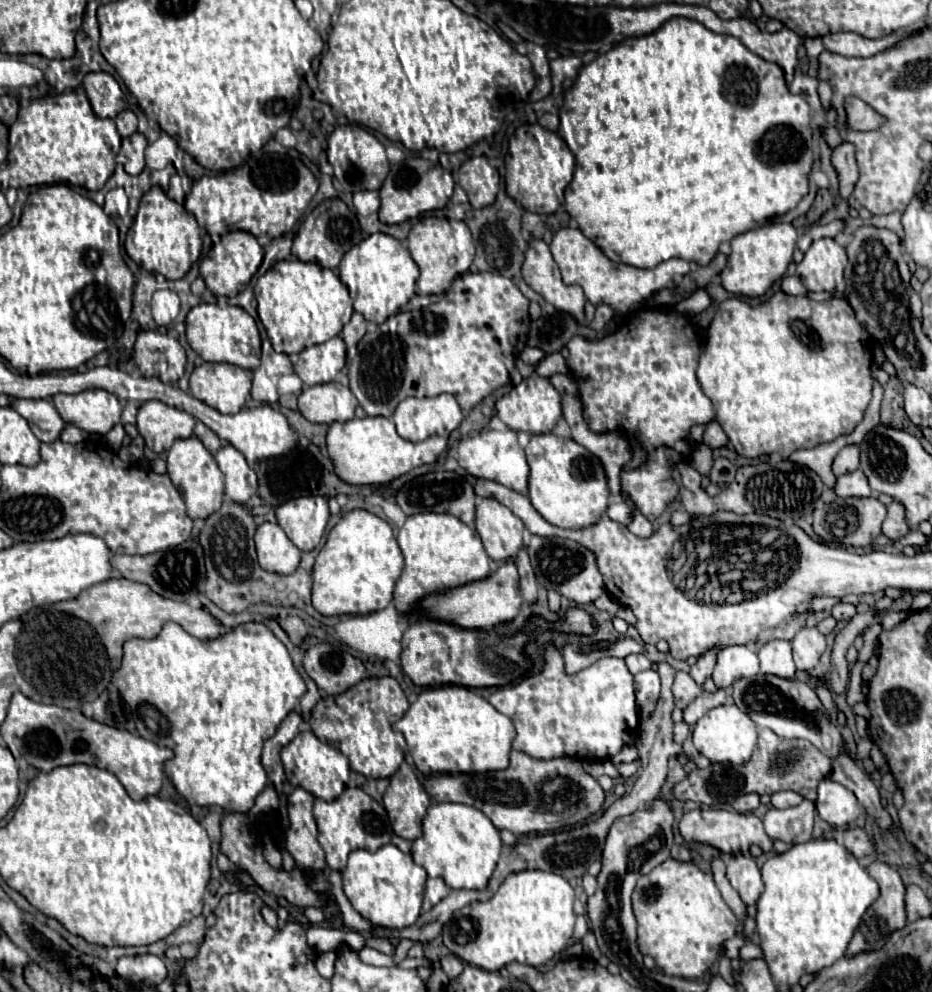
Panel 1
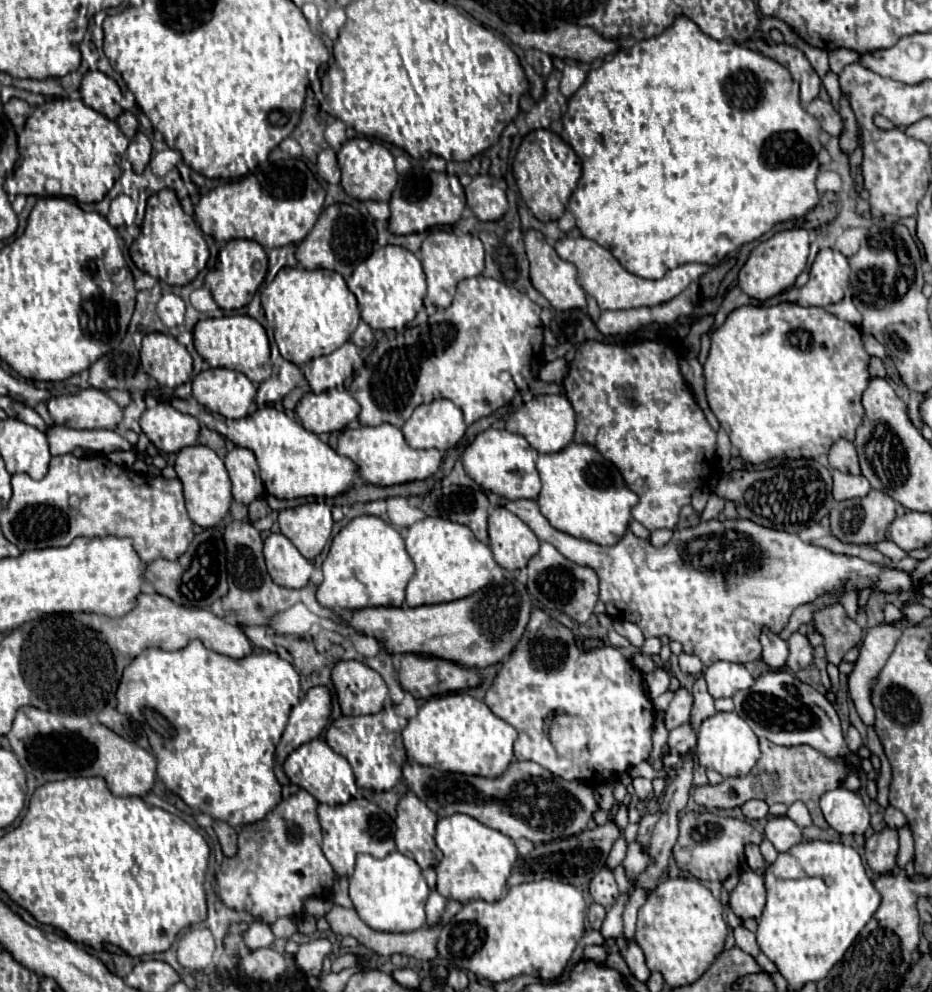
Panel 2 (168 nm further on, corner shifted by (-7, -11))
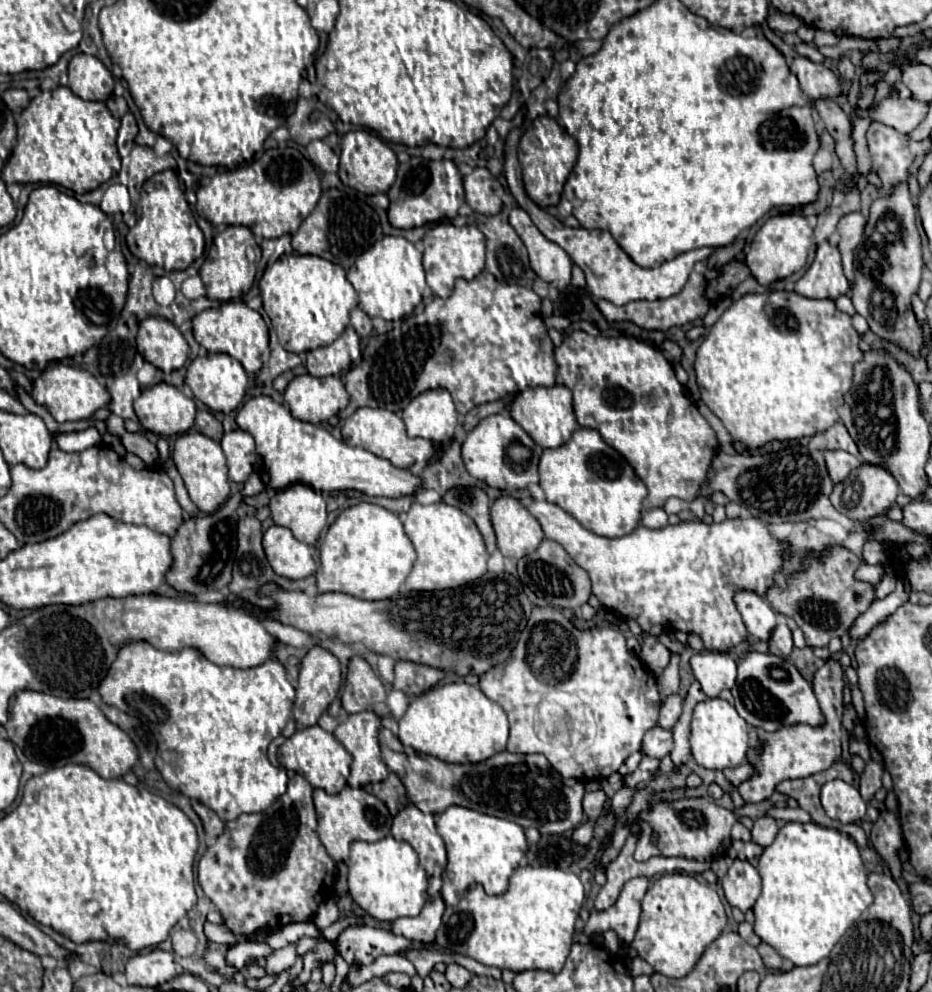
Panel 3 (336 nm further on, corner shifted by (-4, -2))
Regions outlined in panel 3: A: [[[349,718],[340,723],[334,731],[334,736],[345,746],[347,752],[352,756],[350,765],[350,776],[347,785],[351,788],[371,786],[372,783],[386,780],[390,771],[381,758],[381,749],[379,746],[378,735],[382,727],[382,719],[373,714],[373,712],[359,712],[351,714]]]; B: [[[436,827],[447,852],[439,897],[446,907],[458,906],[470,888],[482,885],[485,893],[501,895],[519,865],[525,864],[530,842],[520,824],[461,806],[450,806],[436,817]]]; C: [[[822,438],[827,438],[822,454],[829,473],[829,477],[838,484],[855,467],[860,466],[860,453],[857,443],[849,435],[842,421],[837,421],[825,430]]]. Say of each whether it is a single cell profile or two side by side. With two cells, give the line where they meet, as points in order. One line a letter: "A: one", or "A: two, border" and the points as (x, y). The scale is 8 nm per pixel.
A: one
B: one
C: two, border (824, 448), (845, 449), (859, 457)

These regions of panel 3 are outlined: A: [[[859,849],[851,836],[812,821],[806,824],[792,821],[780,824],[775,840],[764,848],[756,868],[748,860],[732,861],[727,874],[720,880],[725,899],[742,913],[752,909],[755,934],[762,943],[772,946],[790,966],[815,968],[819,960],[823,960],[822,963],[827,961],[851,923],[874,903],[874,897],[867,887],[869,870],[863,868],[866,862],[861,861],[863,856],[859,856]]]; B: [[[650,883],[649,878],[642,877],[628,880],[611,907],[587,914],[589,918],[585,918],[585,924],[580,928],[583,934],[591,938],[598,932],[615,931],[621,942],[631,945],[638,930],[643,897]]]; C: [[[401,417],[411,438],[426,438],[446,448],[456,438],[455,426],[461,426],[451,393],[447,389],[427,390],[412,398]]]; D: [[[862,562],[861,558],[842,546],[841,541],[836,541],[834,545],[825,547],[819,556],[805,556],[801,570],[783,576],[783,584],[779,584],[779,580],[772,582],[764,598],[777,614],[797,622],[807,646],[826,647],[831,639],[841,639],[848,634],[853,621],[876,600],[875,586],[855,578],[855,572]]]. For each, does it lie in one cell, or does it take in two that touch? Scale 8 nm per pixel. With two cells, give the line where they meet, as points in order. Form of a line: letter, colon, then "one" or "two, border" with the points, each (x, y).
A: two, border (756, 868), (761, 879), (761, 888), (752, 905), (752, 909)
B: one
C: one
D: one

